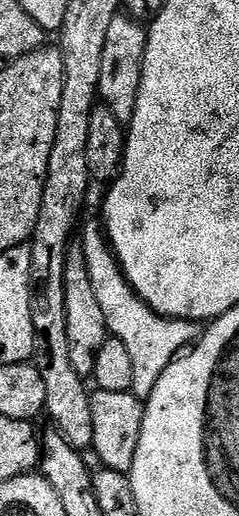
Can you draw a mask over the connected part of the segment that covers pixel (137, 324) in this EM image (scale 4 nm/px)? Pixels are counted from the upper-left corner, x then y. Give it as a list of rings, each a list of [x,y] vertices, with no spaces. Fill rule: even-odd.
[[[95,220],[85,225],[82,226],[84,229],[81,244],[87,260],[89,279],[97,295],[97,303],[101,303],[101,311],[105,315],[108,330],[125,345],[133,361],[131,389],[149,391],[155,386],[157,379],[161,379],[165,367],[169,367],[176,357],[199,340],[200,326],[194,321],[178,321],[176,317],[163,317],[152,311],[136,295],[127,281],[127,276],[119,268],[119,262],[115,260],[102,224]]]

